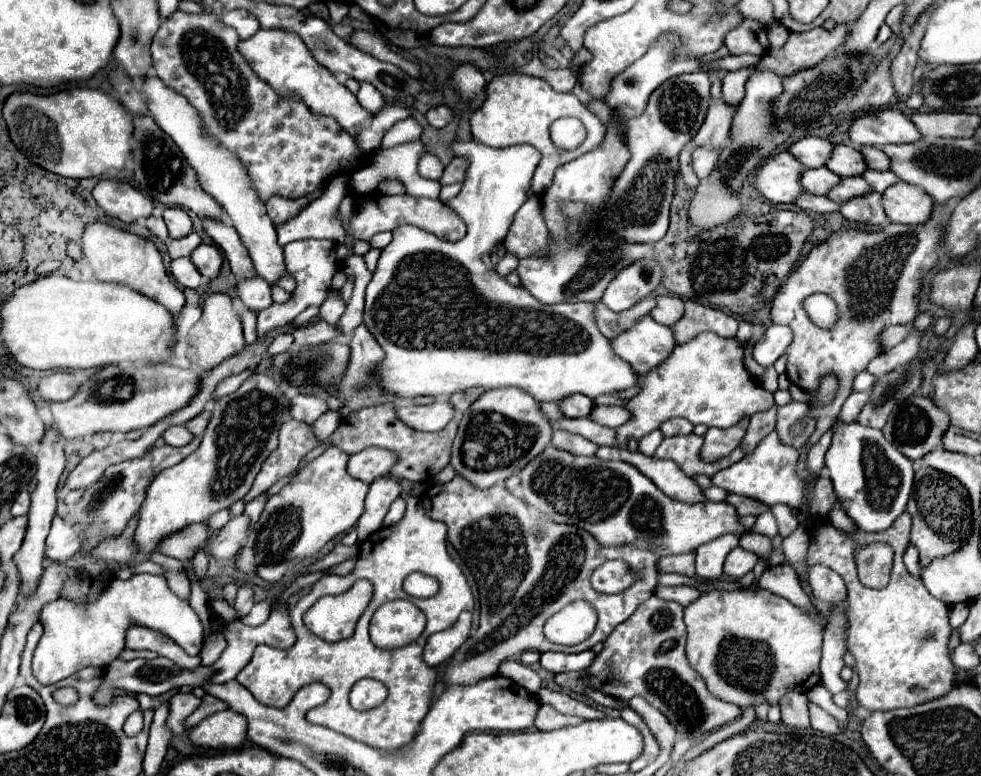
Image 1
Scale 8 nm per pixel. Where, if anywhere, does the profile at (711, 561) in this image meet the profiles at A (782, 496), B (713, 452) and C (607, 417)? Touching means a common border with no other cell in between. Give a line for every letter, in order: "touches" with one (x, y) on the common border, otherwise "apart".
A: apart
B: apart
C: apart

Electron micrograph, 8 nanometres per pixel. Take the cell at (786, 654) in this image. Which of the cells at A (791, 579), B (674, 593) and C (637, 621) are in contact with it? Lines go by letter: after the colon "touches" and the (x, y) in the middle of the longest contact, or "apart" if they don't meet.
A: touches (790, 602)
B: touches (693, 602)
C: touches (697, 672)

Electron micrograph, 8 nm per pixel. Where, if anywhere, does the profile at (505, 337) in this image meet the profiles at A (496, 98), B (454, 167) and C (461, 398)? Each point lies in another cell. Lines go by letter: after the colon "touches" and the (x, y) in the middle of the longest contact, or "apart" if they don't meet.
A: touches (512, 145)
B: touches (466, 167)
C: touches (466, 389)

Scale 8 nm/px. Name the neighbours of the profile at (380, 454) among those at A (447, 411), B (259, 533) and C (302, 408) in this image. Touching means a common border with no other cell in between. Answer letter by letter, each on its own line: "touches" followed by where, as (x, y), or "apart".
A: apart
B: touches (353, 475)
C: apart

